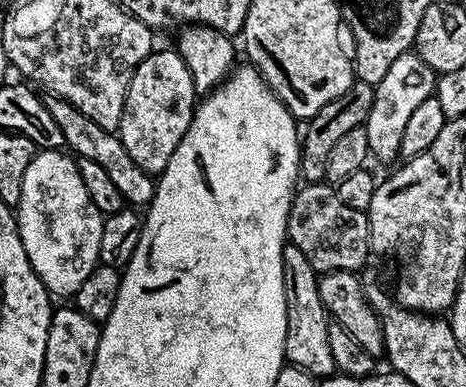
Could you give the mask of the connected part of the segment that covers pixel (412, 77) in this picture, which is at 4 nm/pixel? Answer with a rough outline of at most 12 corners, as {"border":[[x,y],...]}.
{"border":[[408,52],[392,58],[366,120],[369,148],[400,157],[405,123],[437,75]]}

